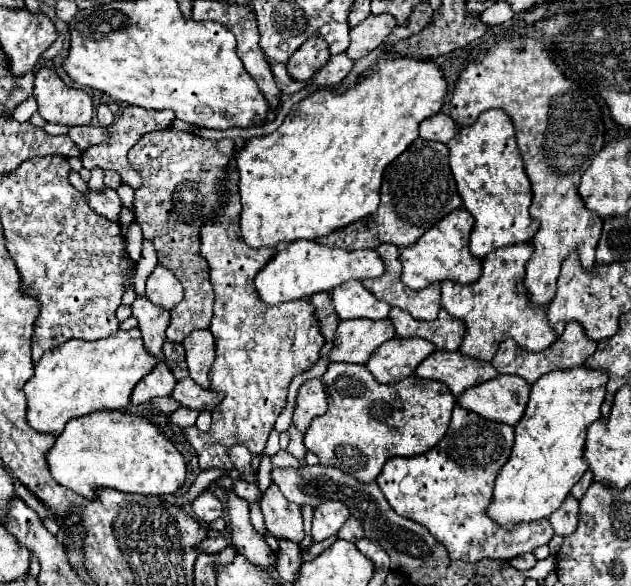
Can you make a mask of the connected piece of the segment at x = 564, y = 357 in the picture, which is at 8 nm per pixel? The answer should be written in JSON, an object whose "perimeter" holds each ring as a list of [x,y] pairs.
{"perimeter":[[[571,321],[563,335],[553,343],[549,345],[545,351],[539,351],[539,353],[527,353],[525,349],[519,349],[519,345],[515,345],[513,339],[507,339],[503,341],[503,345],[499,345],[491,365],[499,371],[499,373],[513,373],[513,375],[519,375],[523,377],[527,383],[535,383],[541,375],[549,373],[549,371],[555,371],[555,369],[571,369],[571,367],[577,367],[577,365],[583,365],[587,361],[587,357],[591,357],[591,353],[595,353],[597,349],[597,343],[593,339],[589,339],[583,331],[583,327],[577,323],[577,321]]]}

